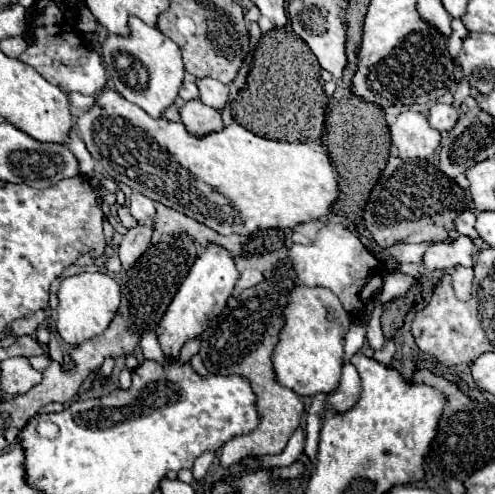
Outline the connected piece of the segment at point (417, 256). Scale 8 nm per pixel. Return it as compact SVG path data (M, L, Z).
M401 243L391 247L391 255L397 257L399 263L423 263L423 255L431 243Z

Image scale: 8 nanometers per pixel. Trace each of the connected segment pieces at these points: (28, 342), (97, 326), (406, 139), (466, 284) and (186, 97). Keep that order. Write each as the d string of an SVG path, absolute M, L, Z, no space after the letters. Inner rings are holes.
M19 337L7 351L9 355L43 355L43 347L33 337Z
M103 271L79 273L65 277L59 287L59 307L57 307L57 331L69 345L79 345L91 337L101 335L113 321L119 309L121 291L117 281Z
M419 111L401 113L389 129L397 155L403 159L427 159L435 153L441 141L441 133L433 129L427 115Z
M457 267L453 273L453 291L457 295L457 299L461 301L469 301L471 293L473 293L473 267Z
M185 79L181 89L179 89L179 97L183 101L191 101L191 99L199 99L199 89L197 89L197 83L195 79Z

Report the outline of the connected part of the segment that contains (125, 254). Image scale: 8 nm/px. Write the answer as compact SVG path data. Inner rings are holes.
M153 223L129 229L129 233L123 237L119 245L119 259L123 263L123 269L129 269L147 251L147 247L151 245L151 235L153 235Z

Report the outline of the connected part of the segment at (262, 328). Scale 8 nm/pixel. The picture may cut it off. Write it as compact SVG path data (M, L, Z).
M289 259L279 261L273 273L275 275L265 279L263 283L245 289L237 299L231 297L221 315L217 315L203 331L199 353L209 373L243 373L243 377L251 379L251 385L257 393L257 407L263 417L261 425L253 433L233 437L223 445L223 449L219 451L219 461L223 467L239 463L245 455L278 455L285 449L293 431L299 427L303 415L303 403L299 395L277 383L271 363L271 353L279 341L279 331L283 327L283 309L289 303L291 289L297 287L297 273Z

